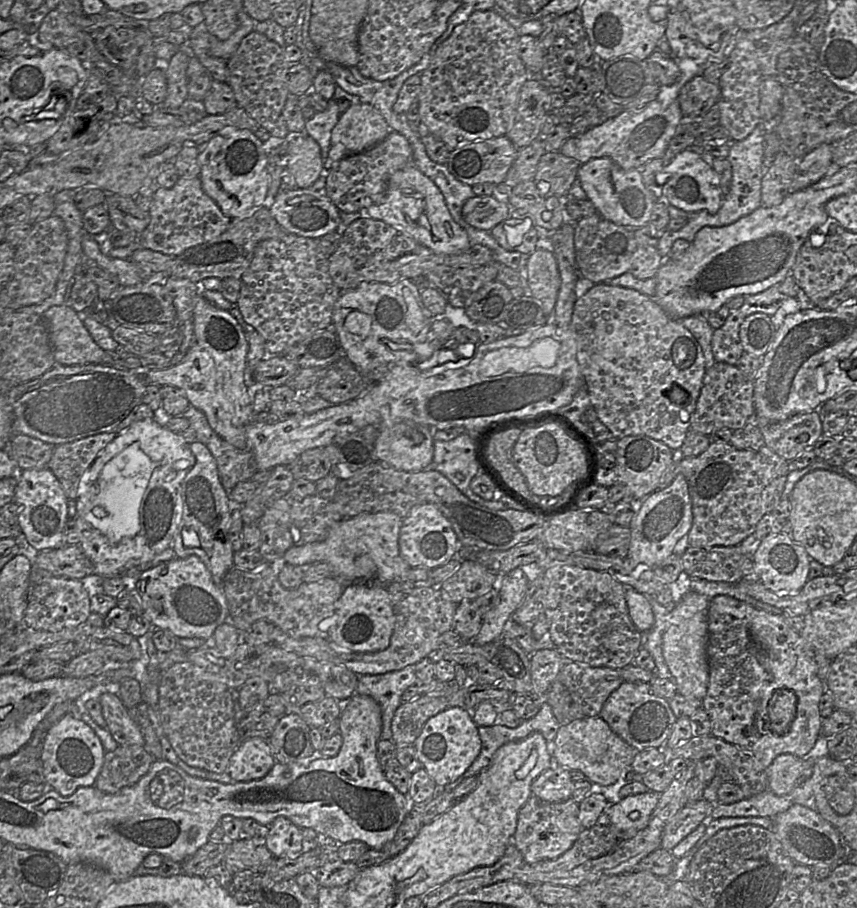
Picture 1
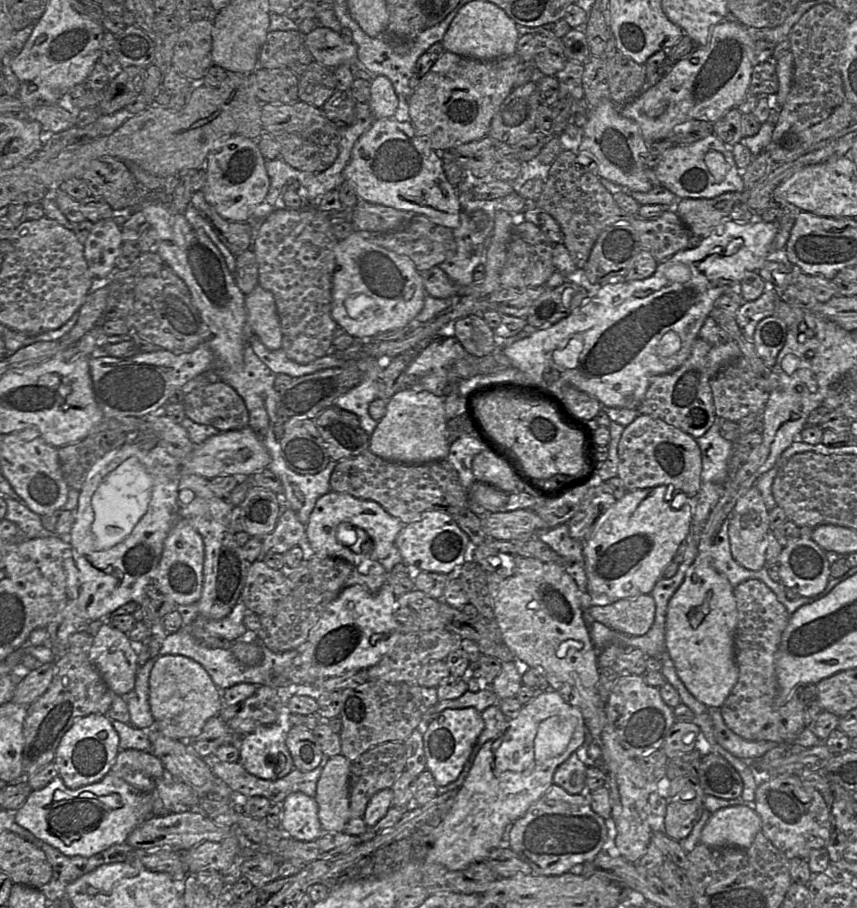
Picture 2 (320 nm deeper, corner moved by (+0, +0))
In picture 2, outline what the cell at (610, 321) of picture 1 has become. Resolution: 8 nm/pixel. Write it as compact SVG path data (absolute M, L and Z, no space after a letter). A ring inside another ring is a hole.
M698 337L693 343L690 356L679 368L671 373L653 377L636 409L638 413L659 418L694 439L705 434L718 419L710 386L711 377L707 371L707 355L711 347L710 343Z

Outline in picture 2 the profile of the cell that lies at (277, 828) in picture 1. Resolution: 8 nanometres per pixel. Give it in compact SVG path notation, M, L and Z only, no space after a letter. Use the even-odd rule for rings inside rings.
M294 792L285 798L281 808L280 828L289 837L311 842L325 833L318 819L318 805L314 797Z

